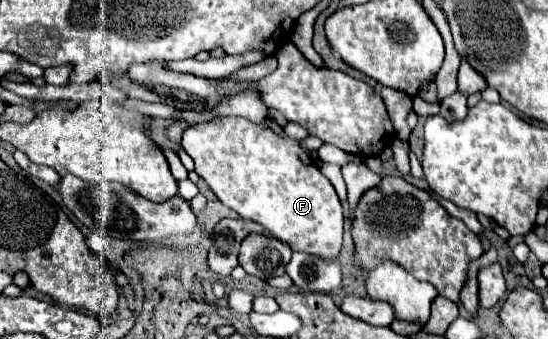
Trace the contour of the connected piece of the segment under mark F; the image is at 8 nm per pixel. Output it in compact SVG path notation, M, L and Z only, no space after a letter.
M218 117L208 123L198 123L188 127L182 135L184 151L194 159L196 173L208 183L214 195L240 217L260 223L272 237L288 243L294 251L312 253L324 259L338 255L342 247L342 203L332 187L332 183L320 173L310 155L302 145L290 139L284 129L276 127L272 121L252 123L244 117Z

